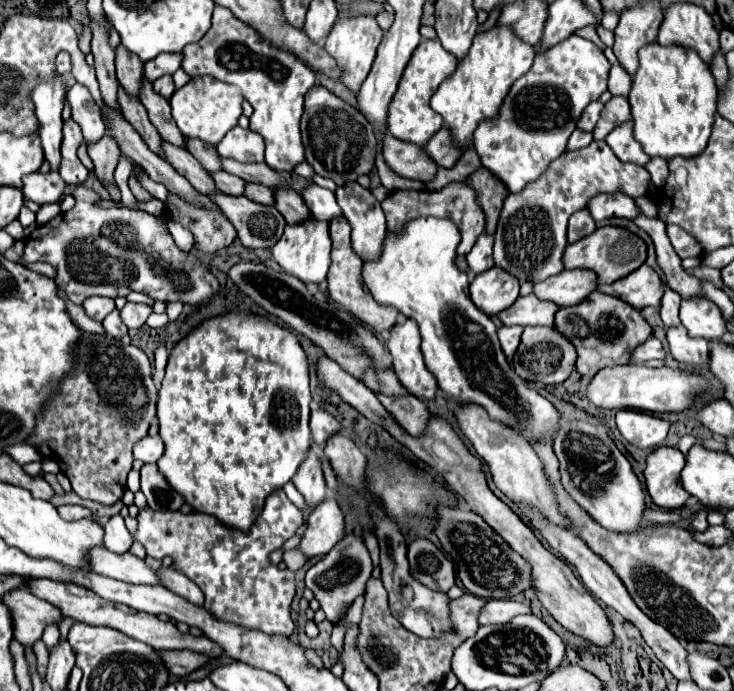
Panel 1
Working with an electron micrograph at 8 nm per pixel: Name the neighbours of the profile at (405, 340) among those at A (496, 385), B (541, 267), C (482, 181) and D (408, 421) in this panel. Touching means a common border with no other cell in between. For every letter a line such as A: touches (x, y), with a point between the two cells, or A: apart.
A: touches (421, 350)
B: apart
C: apart
D: touches (417, 397)

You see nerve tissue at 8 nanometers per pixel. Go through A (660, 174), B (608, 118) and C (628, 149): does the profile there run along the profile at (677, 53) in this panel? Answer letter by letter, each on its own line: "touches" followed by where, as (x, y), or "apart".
A: touches (659, 158)
B: touches (629, 107)
C: touches (638, 141)

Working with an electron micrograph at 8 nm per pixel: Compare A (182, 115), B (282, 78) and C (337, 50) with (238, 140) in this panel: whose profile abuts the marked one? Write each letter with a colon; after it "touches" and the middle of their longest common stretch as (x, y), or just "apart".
A: touches (225, 134)
B: touches (255, 132)
C: apart

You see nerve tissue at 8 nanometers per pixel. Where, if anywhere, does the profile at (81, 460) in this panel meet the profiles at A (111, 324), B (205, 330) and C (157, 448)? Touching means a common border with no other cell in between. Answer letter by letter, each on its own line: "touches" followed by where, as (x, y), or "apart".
A: touches (113, 337)
B: touches (156, 400)
C: touches (134, 445)

